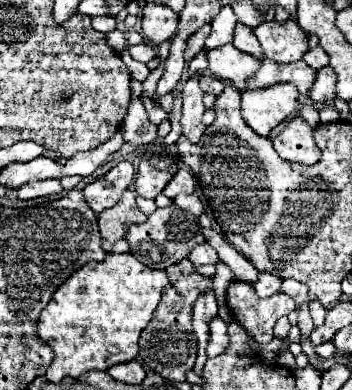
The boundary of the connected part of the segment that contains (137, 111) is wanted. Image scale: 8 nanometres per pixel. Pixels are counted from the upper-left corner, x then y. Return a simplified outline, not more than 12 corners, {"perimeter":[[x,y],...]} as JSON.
{"perimeter":[[141,97],[123,121],[123,147],[105,163],[117,161],[157,139]]}

